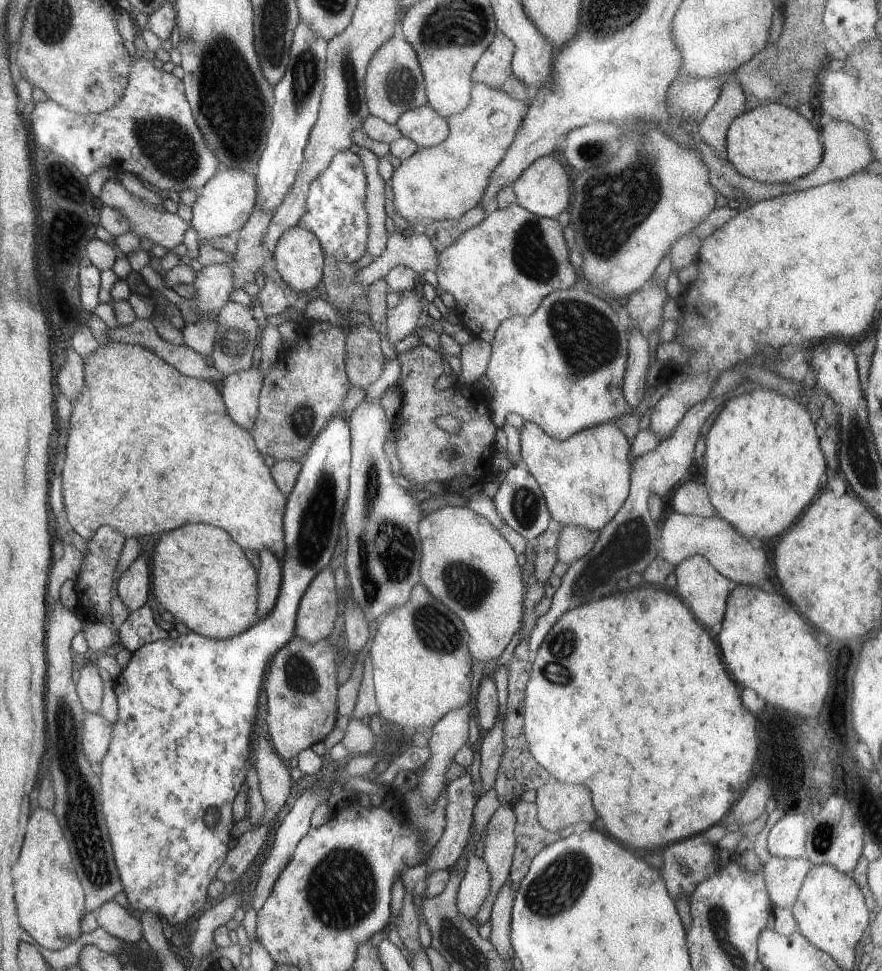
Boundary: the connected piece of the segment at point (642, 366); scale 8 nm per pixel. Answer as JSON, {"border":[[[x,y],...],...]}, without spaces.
{"border":[[[636,327],[628,330],[627,359],[622,383],[622,394],[627,405],[634,409],[644,394],[648,370],[648,343]]]}

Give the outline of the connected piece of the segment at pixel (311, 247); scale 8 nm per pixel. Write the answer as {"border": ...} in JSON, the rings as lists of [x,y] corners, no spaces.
{"border":[[[295,226],[285,230],[273,250],[275,270],[295,295],[315,291],[322,277],[324,255],[309,230]]]}

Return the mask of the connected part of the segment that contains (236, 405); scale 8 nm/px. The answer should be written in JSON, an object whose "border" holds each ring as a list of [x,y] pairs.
{"border":[[[260,366],[232,373],[218,383],[226,412],[234,424],[247,430],[258,414],[258,395],[262,386]]]}

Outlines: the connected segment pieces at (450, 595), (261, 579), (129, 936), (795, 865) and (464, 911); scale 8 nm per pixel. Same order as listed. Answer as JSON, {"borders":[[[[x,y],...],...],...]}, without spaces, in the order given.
{"borders":[[[[445,506],[442,510],[436,509],[431,513],[425,513],[421,516],[418,523],[418,536],[420,539],[420,550],[421,559],[420,566],[418,569],[420,584],[434,597],[441,600],[451,612],[455,612],[455,615],[461,620],[464,625],[465,631],[468,635],[467,649],[470,658],[473,663],[485,663],[486,665],[491,665],[494,663],[496,658],[499,657],[503,650],[505,650],[507,644],[510,642],[511,637],[517,630],[522,622],[523,617],[523,596],[524,596],[524,585],[522,582],[521,574],[521,560],[520,557],[515,555],[513,548],[507,543],[505,538],[499,535],[497,529],[495,529],[491,524],[481,516],[474,514],[471,510],[466,507],[456,508],[455,506]]],[[[262,549],[257,554],[260,558],[256,574],[256,618],[259,620],[269,615],[276,604],[281,585],[281,564],[268,549]]],[[[113,900],[106,901],[95,911],[96,922],[106,933],[134,947],[142,937],[142,925],[135,913],[121,908]]],[[[770,856],[763,865],[764,884],[772,907],[788,908],[795,903],[803,880],[812,865],[807,860]]],[[[475,848],[470,852],[464,876],[461,878],[456,893],[456,910],[463,919],[467,920],[475,917],[475,914],[479,911],[485,896],[488,894],[490,882],[490,875],[486,870],[485,864],[482,862],[482,858],[477,858],[474,855],[474,851]]]]}

